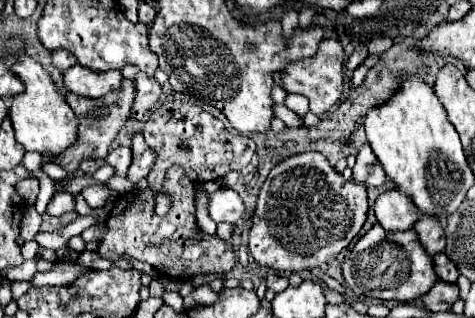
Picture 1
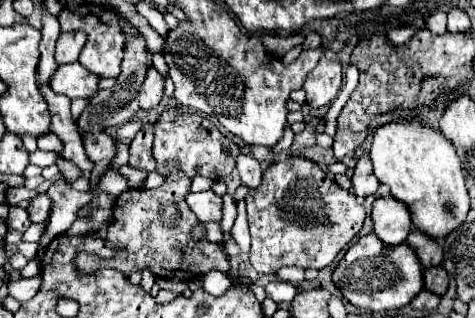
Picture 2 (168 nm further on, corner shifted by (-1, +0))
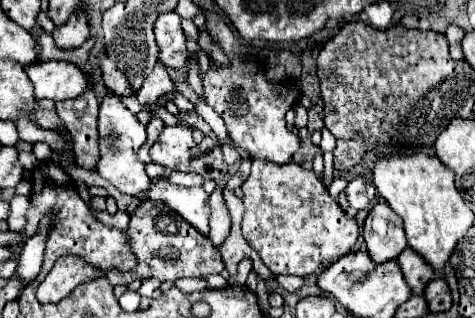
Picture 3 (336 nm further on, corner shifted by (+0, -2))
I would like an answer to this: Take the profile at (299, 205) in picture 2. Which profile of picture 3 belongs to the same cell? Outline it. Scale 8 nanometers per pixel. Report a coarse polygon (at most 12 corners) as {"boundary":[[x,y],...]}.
{"boundary":[[252,160],[242,236],[278,274],[322,274],[360,226],[296,162]]}

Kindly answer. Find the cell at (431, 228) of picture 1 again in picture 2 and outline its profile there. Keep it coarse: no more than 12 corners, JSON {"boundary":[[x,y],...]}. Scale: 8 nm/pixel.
{"boundary":[[417,230],[407,244],[423,268],[441,264],[441,244]]}

